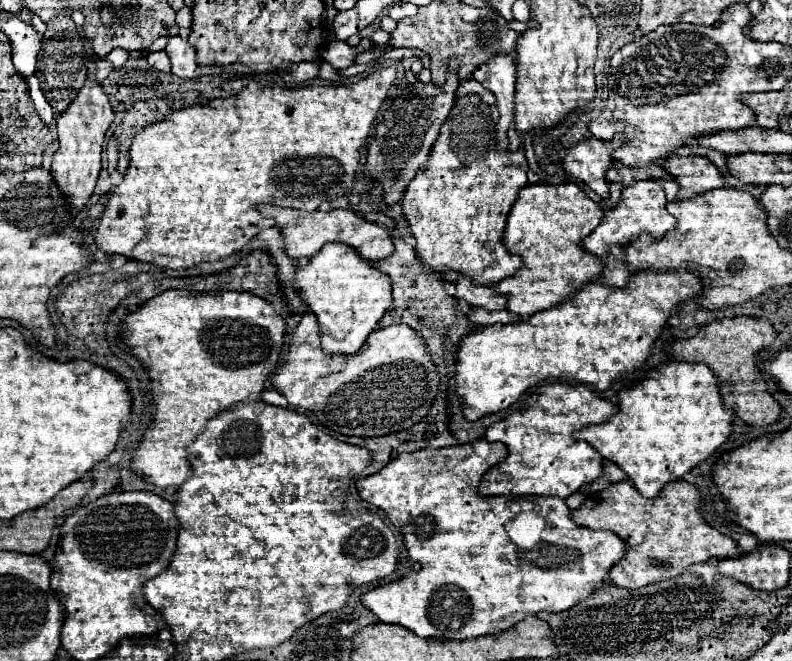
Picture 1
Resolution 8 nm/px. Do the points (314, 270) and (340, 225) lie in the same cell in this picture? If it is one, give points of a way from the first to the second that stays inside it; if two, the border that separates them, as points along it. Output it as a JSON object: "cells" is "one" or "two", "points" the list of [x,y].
{"cells":"two","points":[[311,258],[317,255],[326,244],[339,242],[354,247],[357,253],[363,256],[363,259],[368,259],[372,263]]}

